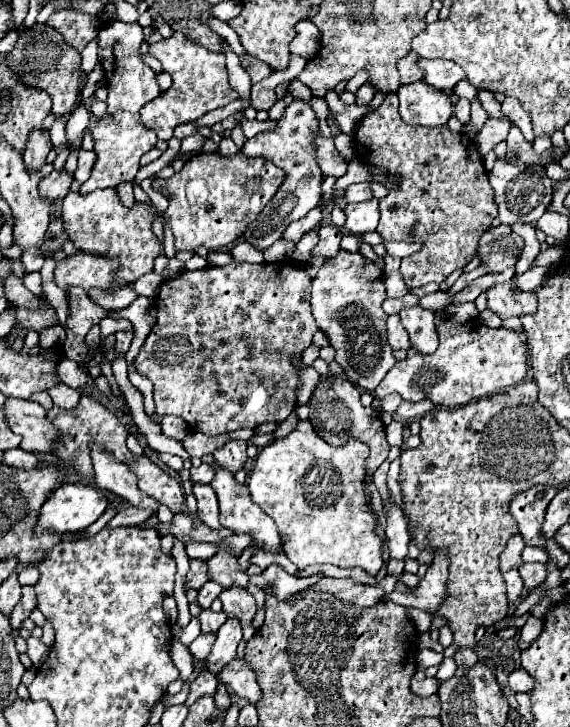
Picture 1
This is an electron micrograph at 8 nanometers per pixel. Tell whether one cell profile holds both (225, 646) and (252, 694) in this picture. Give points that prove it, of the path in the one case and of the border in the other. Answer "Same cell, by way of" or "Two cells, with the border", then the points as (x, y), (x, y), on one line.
Two cells, with the border (217, 674), (224, 665), (237, 658)

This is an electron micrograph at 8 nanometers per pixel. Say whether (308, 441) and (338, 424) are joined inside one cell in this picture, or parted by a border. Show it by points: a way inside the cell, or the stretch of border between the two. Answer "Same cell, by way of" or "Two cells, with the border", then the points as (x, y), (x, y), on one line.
Two cells, with the border (308, 421), (312, 424), (314, 431), (326, 443), (334, 447), (344, 446), (351, 438), (366, 444), (369, 454), (367, 454), (364, 473)

